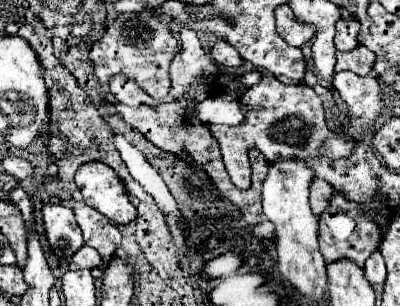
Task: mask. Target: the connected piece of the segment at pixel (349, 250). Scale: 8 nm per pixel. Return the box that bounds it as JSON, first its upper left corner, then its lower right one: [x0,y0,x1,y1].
[320,192,382,266]

